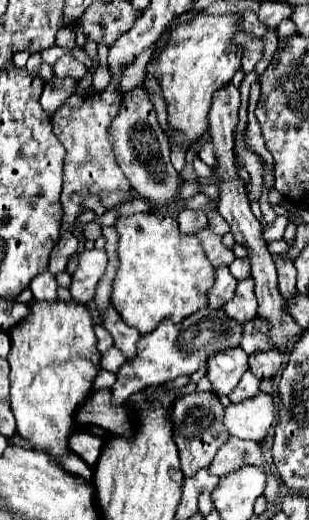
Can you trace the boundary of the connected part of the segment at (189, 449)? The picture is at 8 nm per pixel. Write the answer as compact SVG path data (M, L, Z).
M194 391L190 395L182 395L172 405L170 415L174 421L174 441L178 445L180 463L182 463L182 471L186 477L192 477L194 471L208 467L210 461L214 459L214 455L218 453L218 449L230 437L228 431L222 427L222 411L224 411L224 407L218 401L218 395L212 391L208 391L208 393Z

